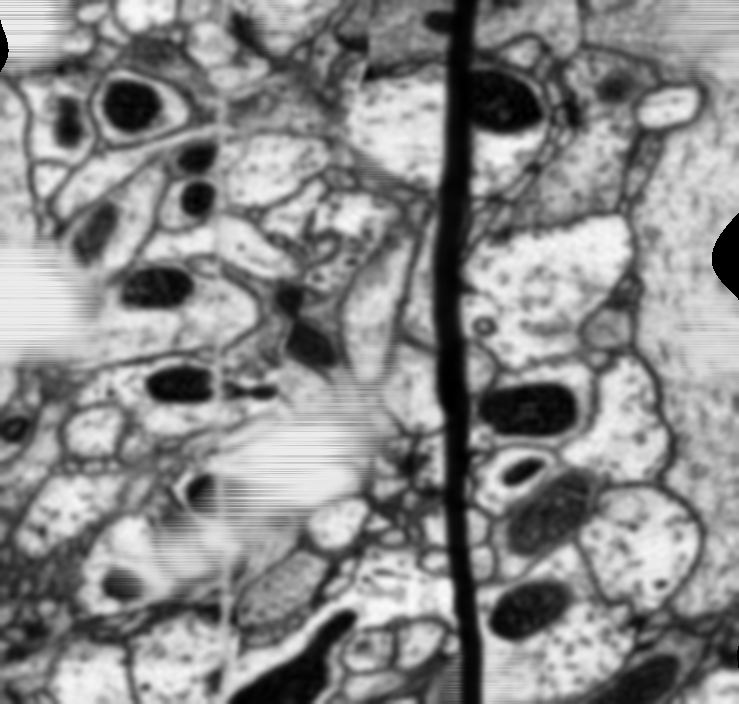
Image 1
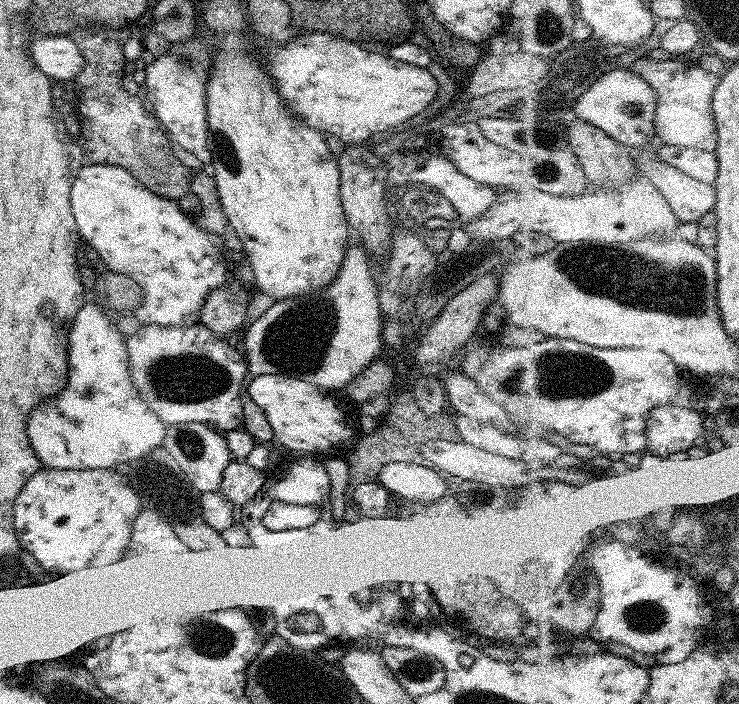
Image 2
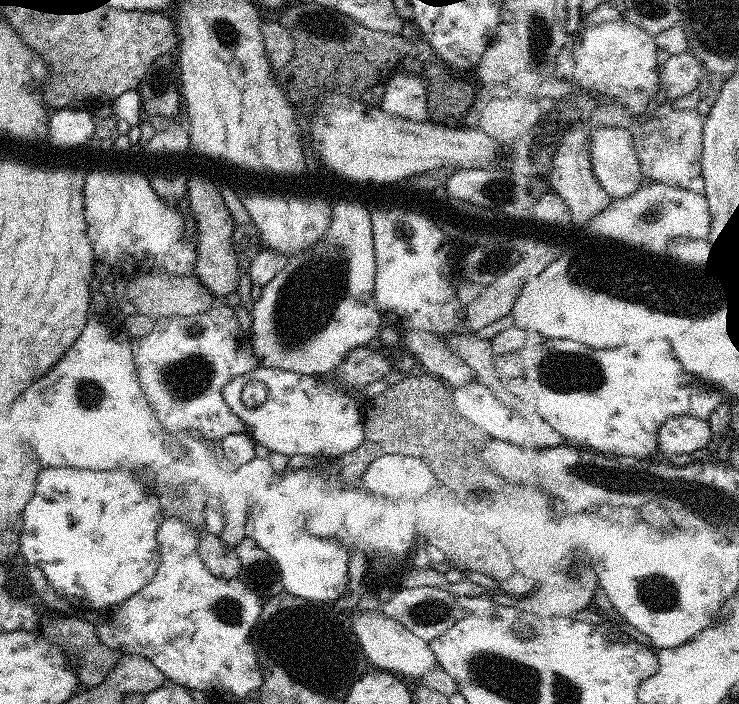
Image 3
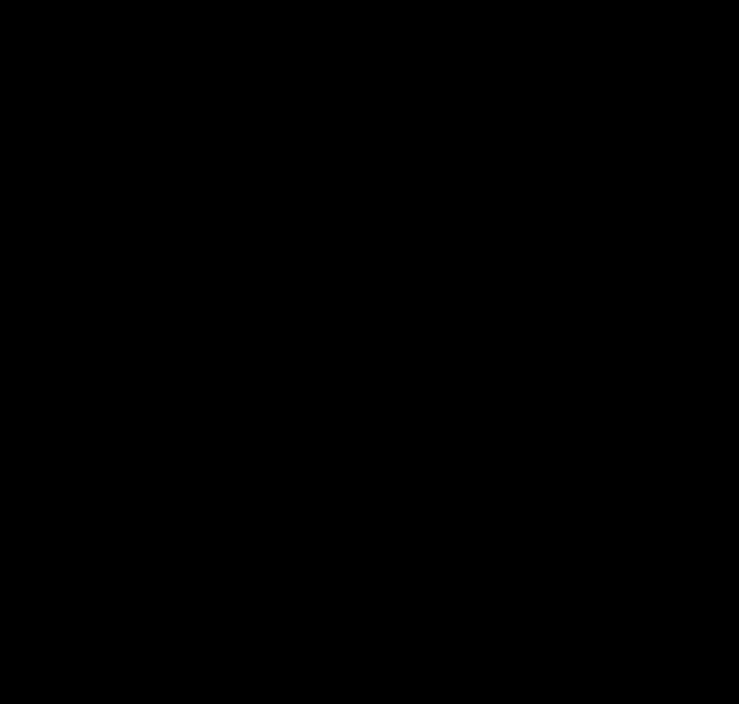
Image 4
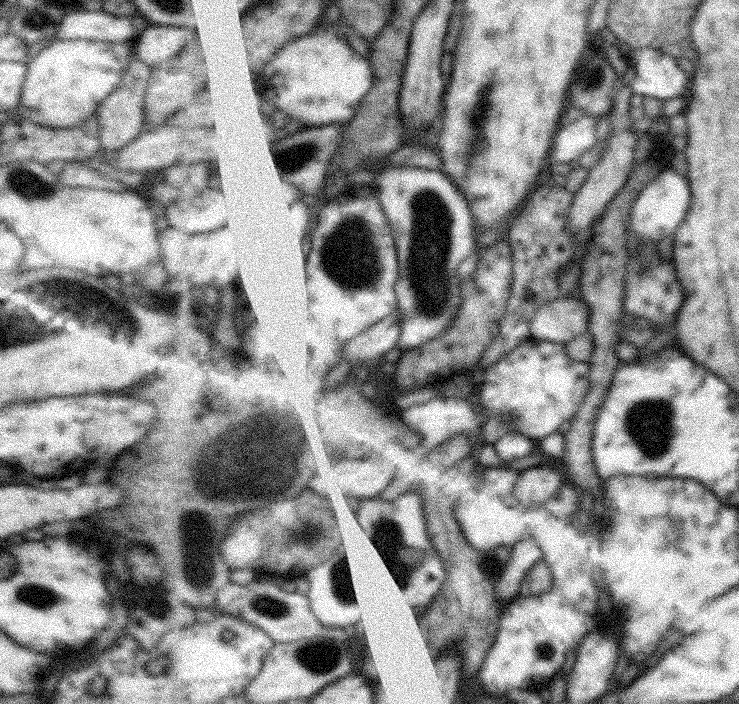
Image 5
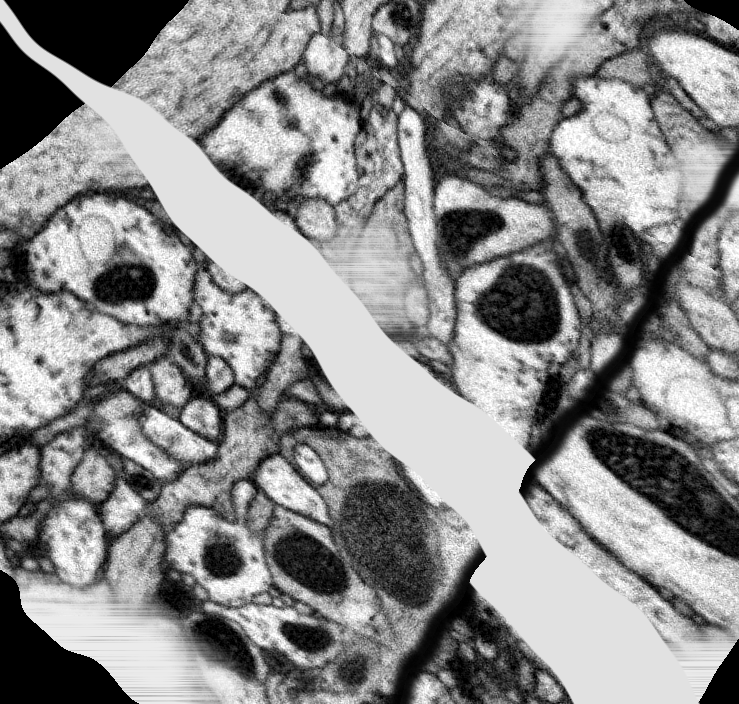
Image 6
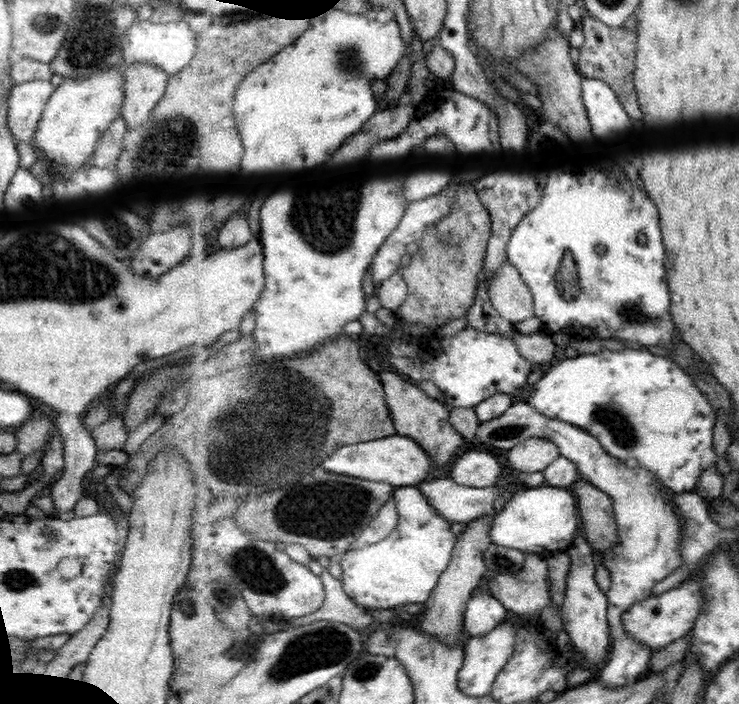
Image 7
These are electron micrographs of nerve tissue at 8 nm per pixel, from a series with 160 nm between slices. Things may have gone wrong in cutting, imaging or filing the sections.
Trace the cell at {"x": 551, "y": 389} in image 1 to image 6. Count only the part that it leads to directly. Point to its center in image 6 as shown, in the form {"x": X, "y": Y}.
{"x": 242, "y": 331}

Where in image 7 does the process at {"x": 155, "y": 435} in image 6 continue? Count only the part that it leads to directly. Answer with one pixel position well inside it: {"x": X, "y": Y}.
{"x": 457, "y": 503}

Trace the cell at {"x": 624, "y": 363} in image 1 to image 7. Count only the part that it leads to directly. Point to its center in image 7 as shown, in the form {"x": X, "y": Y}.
{"x": 641, "y": 407}

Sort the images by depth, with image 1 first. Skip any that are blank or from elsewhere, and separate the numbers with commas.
1, 2, 3, 5, 6, 7

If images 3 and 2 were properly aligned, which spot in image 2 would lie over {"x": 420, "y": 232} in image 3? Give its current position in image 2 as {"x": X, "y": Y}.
{"x": 415, "y": 231}

